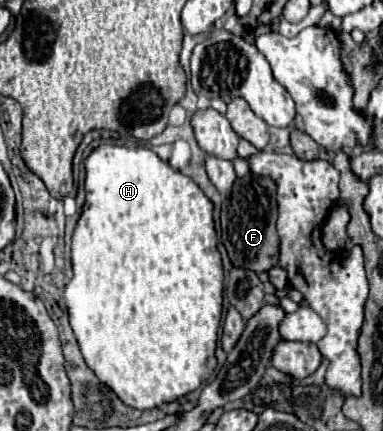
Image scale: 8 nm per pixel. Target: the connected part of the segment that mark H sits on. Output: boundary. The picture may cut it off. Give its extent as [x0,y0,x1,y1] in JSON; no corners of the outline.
[64,145,224,409]

